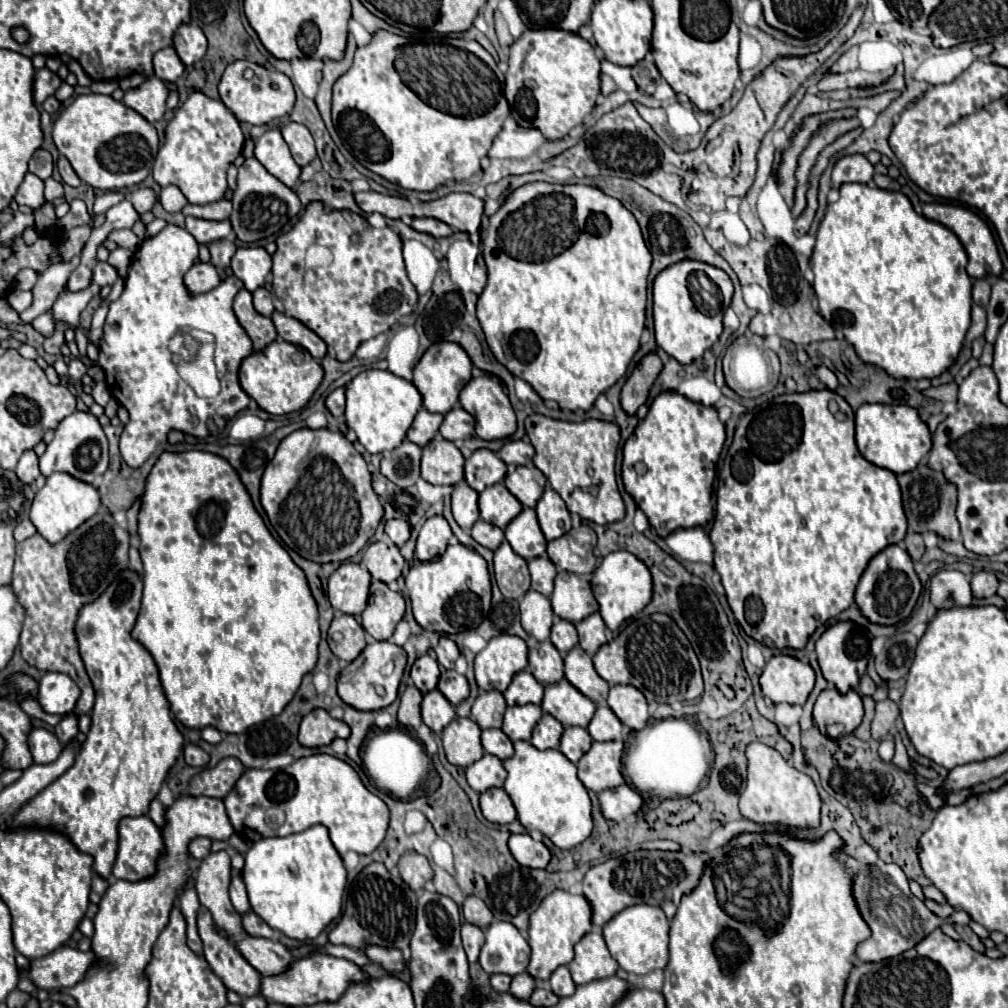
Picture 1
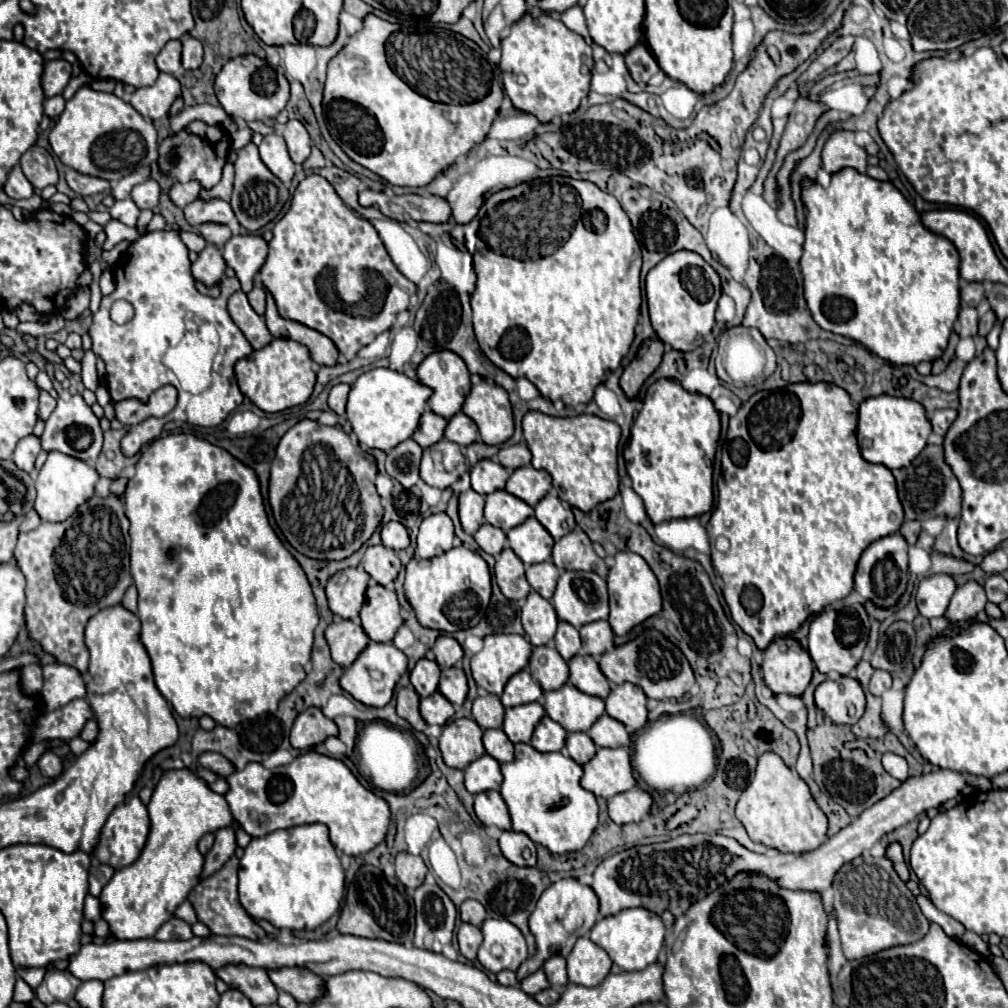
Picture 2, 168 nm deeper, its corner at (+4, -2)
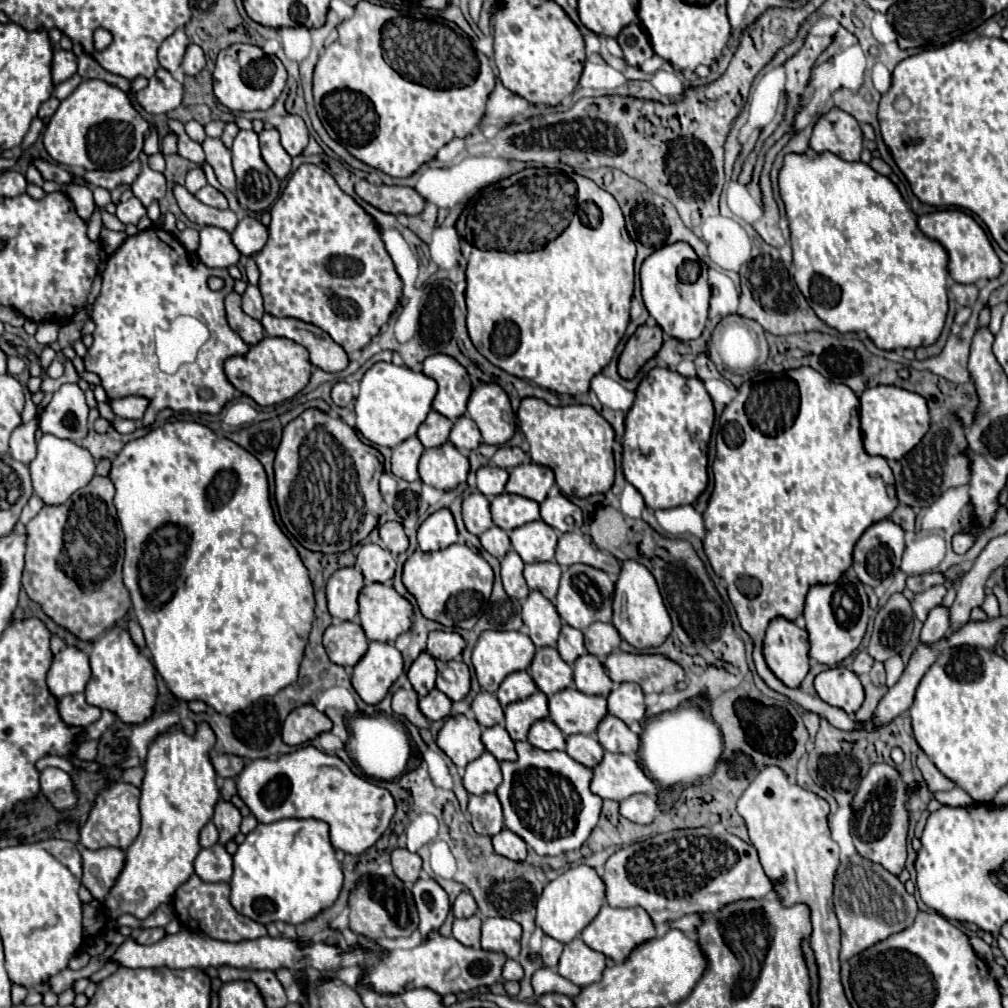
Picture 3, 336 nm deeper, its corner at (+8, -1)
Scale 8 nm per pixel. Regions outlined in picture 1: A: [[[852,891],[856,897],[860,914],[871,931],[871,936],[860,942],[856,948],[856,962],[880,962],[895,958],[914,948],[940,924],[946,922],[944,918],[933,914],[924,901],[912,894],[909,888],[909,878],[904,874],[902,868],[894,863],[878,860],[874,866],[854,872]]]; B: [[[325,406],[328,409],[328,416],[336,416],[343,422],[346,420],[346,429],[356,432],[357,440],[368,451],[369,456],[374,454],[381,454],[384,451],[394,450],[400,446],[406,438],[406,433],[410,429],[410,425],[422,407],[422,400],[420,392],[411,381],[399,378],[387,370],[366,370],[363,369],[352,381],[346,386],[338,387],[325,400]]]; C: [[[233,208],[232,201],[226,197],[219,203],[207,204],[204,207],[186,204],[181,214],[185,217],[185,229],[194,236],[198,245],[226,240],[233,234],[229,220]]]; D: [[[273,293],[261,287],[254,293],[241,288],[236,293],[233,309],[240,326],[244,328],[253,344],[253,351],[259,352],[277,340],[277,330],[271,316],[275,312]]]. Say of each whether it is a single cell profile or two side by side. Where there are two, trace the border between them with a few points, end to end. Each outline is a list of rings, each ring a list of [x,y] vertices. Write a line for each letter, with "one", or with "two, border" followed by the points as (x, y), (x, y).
A: one
B: two, border (344, 386), (344, 402), (343, 417)
C: two, border (185, 217), (192, 215), (213, 222), (228, 219)
D: two, border (253, 293), (253, 307), (261, 315), (270, 317)

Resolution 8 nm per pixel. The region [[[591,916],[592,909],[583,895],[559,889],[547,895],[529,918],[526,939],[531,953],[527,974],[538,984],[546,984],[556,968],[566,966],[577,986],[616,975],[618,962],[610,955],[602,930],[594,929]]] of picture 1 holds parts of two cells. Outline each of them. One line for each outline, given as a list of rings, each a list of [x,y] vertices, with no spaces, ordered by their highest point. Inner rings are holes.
[[[559,889],[547,895],[529,918],[530,926],[526,939],[531,953],[527,974],[537,980],[538,984],[546,984],[556,968],[567,967],[575,955],[574,945],[584,934],[594,930],[591,916],[592,909],[589,908],[588,900],[583,895]]]
[[[594,929],[574,945],[575,955],[567,968],[577,986],[593,980],[611,978],[619,970],[618,962],[610,955],[602,930]]]

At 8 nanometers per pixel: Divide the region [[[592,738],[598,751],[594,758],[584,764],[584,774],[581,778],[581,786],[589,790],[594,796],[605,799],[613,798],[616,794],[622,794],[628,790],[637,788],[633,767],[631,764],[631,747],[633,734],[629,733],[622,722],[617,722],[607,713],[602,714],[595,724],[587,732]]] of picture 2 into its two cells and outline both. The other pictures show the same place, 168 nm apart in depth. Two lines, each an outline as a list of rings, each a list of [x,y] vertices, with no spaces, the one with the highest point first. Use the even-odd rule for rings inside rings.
[[[607,713],[602,714],[587,732],[596,747],[632,747],[633,734],[629,733],[622,722],[617,722]]]
[[[598,747],[594,758],[583,769],[581,786],[597,797],[609,799],[638,787],[629,748]]]

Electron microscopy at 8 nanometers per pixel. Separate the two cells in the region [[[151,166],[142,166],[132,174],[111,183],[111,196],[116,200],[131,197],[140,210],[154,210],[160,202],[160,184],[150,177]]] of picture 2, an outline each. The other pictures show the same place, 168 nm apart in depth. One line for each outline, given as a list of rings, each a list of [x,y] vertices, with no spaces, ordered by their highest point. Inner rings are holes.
[[[142,166],[132,174],[124,175],[117,182],[111,183],[111,196],[116,200],[123,200],[131,197],[131,190],[134,186],[141,184],[145,180],[149,180],[152,172],[151,166]]]
[[[152,178],[134,186],[131,190],[131,198],[140,210],[154,210],[160,202],[160,184]]]

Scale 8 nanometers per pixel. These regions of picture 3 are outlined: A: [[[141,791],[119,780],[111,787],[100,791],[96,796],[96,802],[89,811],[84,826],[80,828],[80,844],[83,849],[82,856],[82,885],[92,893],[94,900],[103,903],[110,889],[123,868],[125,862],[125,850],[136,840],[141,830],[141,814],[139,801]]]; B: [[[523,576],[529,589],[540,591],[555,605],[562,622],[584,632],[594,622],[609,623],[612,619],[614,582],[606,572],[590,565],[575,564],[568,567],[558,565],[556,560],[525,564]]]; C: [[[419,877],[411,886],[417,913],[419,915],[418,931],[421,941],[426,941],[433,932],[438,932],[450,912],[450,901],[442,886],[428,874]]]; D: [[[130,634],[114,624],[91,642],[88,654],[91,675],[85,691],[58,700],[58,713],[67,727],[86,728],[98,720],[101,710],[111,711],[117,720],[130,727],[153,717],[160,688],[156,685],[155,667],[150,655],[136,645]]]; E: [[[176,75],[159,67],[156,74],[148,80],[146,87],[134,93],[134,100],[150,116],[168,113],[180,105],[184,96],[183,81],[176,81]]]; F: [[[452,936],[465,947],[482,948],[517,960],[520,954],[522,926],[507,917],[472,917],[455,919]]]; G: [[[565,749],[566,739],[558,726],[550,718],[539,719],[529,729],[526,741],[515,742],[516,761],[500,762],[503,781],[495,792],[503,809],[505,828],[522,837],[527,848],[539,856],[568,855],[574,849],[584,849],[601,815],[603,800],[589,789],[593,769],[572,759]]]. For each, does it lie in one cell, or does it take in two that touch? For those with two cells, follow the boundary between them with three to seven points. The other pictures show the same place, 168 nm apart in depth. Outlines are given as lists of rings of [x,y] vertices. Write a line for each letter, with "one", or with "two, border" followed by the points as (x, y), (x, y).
A: two, border (83, 848), (95, 850), (100, 847), (113, 846), (124, 851)
B: two, border (562, 567), (558, 585), (554, 602)
C: one
D: two, border (84, 692), (84, 699), (89, 704), (101, 709)
E: one
F: two, border (481, 917), (479, 941), (481, 947)
G: two, border (527, 741), (543, 750), (564, 751)

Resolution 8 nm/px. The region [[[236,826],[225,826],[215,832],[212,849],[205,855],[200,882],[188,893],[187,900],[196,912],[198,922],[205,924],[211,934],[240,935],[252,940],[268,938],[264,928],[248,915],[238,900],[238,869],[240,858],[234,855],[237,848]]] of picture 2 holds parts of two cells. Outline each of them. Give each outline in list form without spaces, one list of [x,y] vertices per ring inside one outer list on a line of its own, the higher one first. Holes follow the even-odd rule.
[[[225,826],[215,832],[215,840],[212,849],[205,855],[204,867],[201,878],[207,878],[216,870],[220,870],[237,848],[236,843],[236,826]]]
[[[235,855],[207,878],[201,878],[198,885],[188,893],[187,900],[196,912],[198,922],[205,924],[211,934],[240,935],[252,940],[265,940],[268,938],[264,928],[259,926],[248,915],[238,900],[238,869],[240,858]]]

